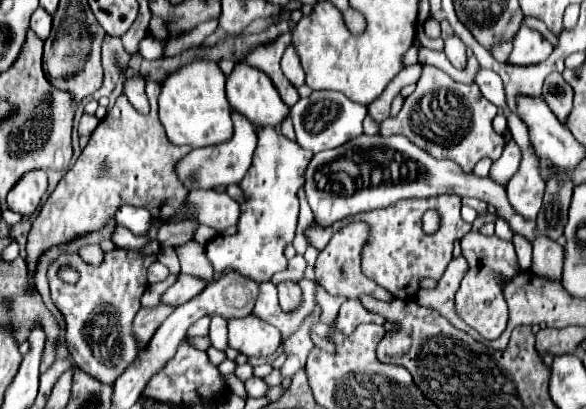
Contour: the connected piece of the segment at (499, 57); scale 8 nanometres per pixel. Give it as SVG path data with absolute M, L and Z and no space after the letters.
M511 42L495 44L495 46L491 48L491 56L493 56L497 62L505 62L505 58L511 54L511 48L513 48L513 44L511 44Z

